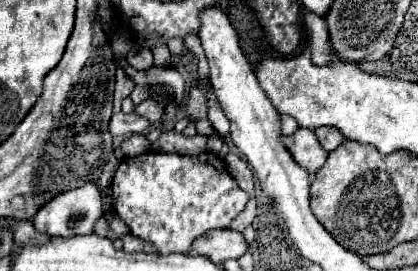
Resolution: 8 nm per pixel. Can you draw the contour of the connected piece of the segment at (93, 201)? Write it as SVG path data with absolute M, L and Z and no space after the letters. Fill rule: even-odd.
M84 184L78 190L68 190L58 194L58 198L52 198L34 214L32 224L38 232L50 234L50 236L76 236L76 234L92 234L94 224L104 216L104 200L102 190L98 190L96 184Z

